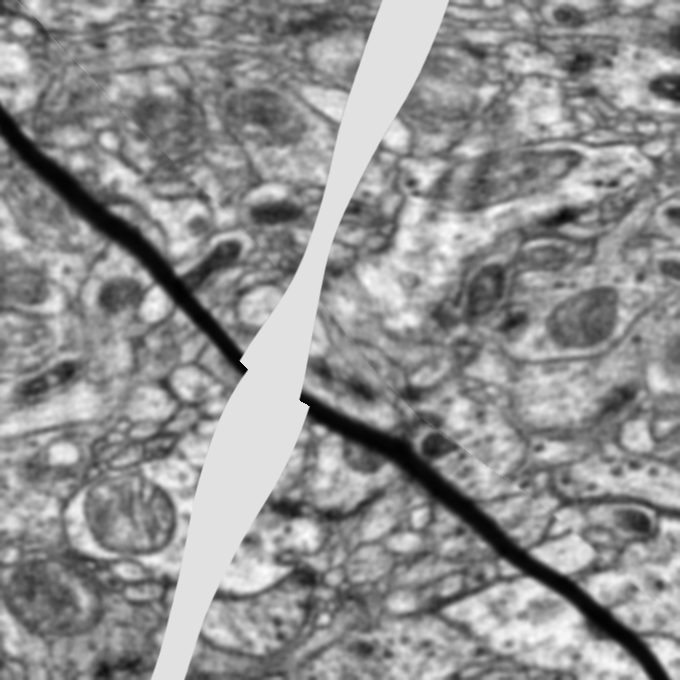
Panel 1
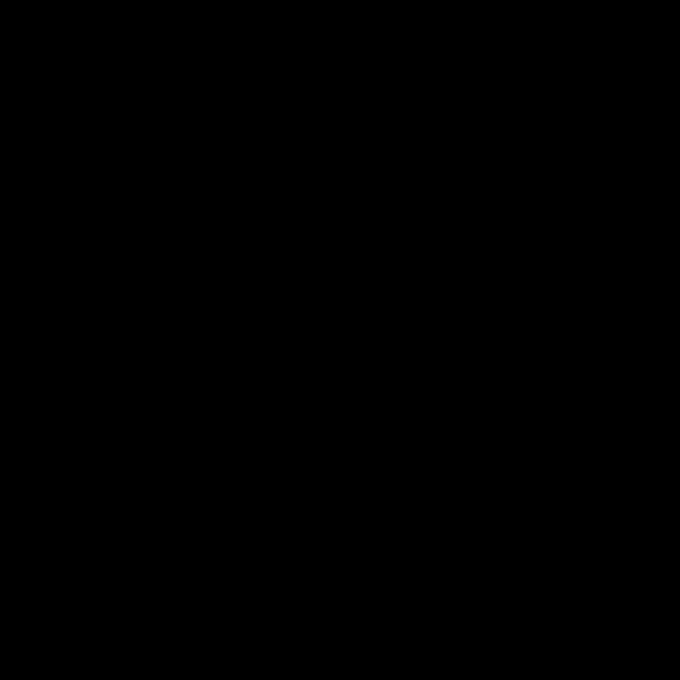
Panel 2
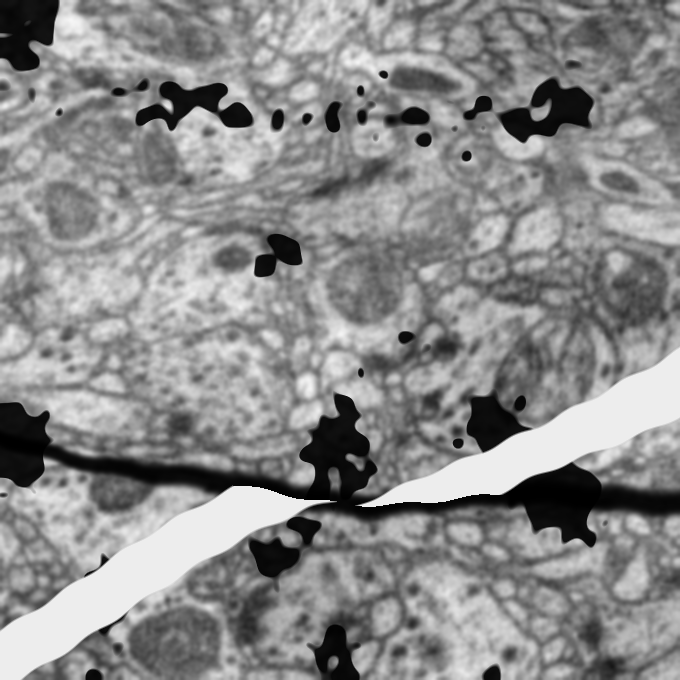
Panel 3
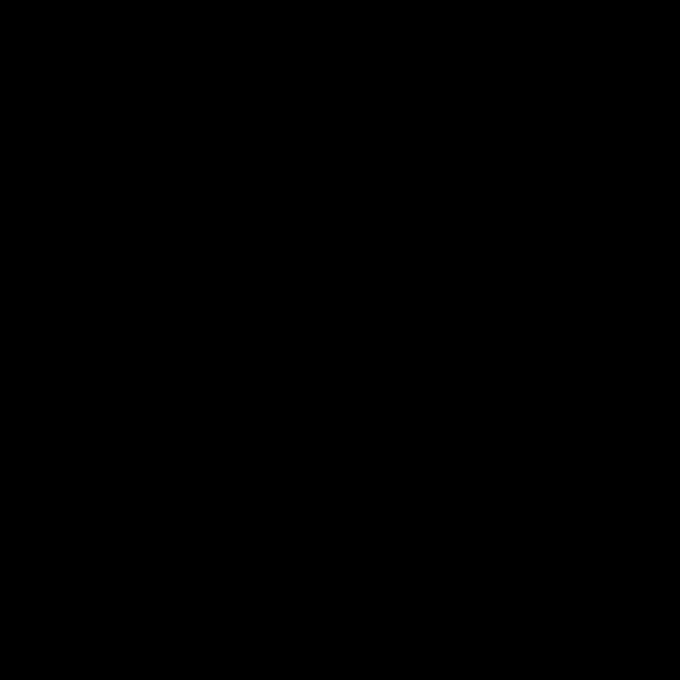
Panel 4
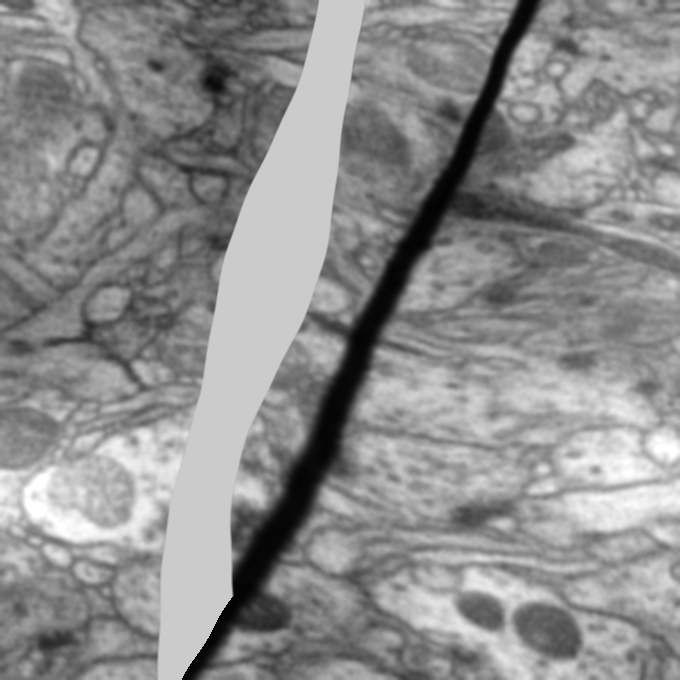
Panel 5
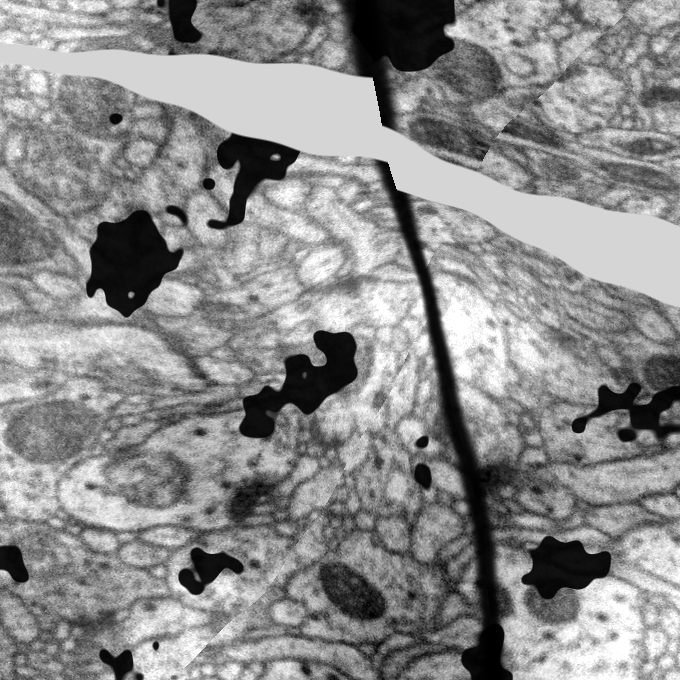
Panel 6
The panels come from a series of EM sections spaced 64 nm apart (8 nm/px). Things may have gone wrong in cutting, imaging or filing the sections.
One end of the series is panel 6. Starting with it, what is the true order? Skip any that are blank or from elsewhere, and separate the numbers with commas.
6, 5, 3, 1

